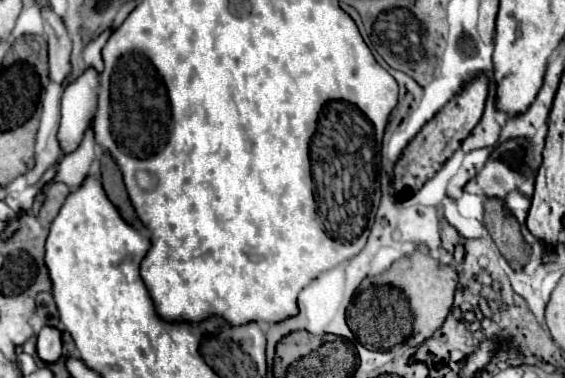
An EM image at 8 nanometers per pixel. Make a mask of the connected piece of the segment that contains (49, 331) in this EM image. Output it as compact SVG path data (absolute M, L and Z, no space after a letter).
M44 326L38 334L38 356L44 362L56 362L62 356L62 332L52 326Z

